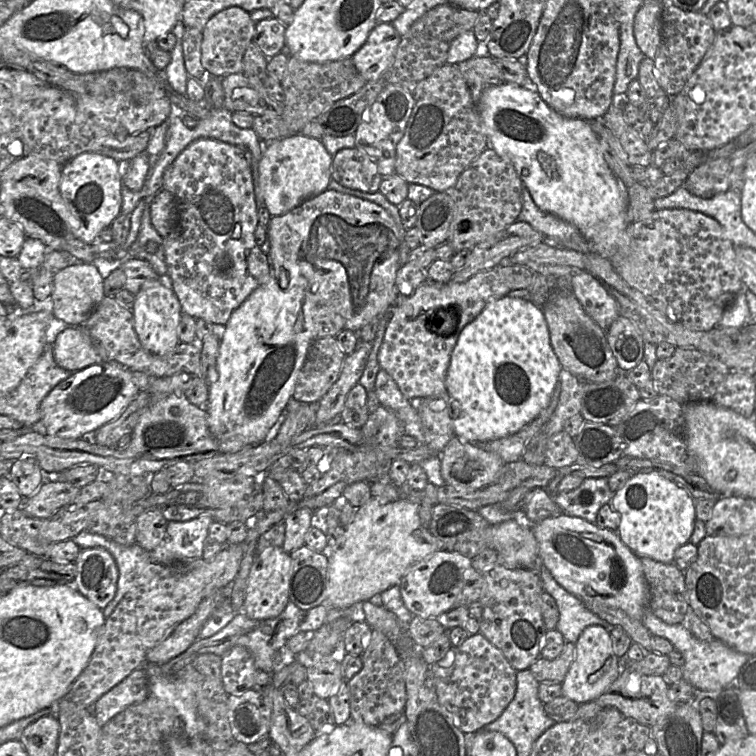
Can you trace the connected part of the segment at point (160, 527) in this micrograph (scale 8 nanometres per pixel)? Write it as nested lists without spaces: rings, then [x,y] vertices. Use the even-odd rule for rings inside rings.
[[[145,510],[136,519],[136,543],[147,552],[164,539],[168,521],[161,510]]]

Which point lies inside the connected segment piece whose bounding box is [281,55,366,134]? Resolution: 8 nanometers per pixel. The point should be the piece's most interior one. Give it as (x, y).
(310, 88)

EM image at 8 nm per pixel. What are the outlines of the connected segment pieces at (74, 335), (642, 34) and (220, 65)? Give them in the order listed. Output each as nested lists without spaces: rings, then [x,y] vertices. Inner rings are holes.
[[[68,326],[58,332],[52,344],[52,352],[57,365],[70,372],[102,362],[92,339],[80,326]]]
[[[643,4],[634,19],[634,37],[645,57],[656,57],[661,40],[662,4]]]
[[[231,6],[214,14],[202,31],[201,63],[207,73],[221,78],[243,73],[243,56],[246,48],[253,43],[255,27],[250,13],[240,7]]]

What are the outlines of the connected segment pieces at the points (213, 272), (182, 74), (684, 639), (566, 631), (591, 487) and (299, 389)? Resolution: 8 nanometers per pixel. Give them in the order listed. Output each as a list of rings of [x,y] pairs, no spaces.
[[[199,138],[182,150],[173,162],[165,169],[162,179],[162,189],[169,191],[175,198],[177,222],[169,235],[163,238],[164,256],[167,265],[169,284],[177,296],[182,313],[195,319],[201,318],[212,324],[226,325],[232,312],[270,276],[270,264],[266,253],[256,244],[254,232],[258,225],[258,207],[255,200],[254,185],[251,171],[251,153],[244,147],[239,147],[211,138]]]
[[[178,21],[172,29],[176,36],[176,44],[170,51],[171,60],[166,68],[162,71],[165,82],[178,94],[186,95],[186,83],[188,74],[185,69],[182,48],[182,36],[185,31],[185,25]]]
[[[650,610],[645,613],[641,622],[651,635],[667,639],[675,650],[681,653],[684,658],[682,679],[704,692],[719,692],[725,687],[734,686],[735,678],[750,657],[735,651],[714,637],[712,641],[697,639],[683,625],[668,625],[657,618]]]
[[[538,567],[544,592],[552,596],[559,610],[556,629],[566,642],[577,642],[582,631],[590,625],[600,625],[610,631],[613,625],[600,619],[575,595],[569,593],[543,567]]]
[[[585,478],[577,488],[556,494],[553,501],[564,514],[594,523],[599,509],[609,504],[613,495],[608,478]]]
[[[335,337],[316,339],[299,372],[292,401],[318,404],[337,381],[345,357]]]

